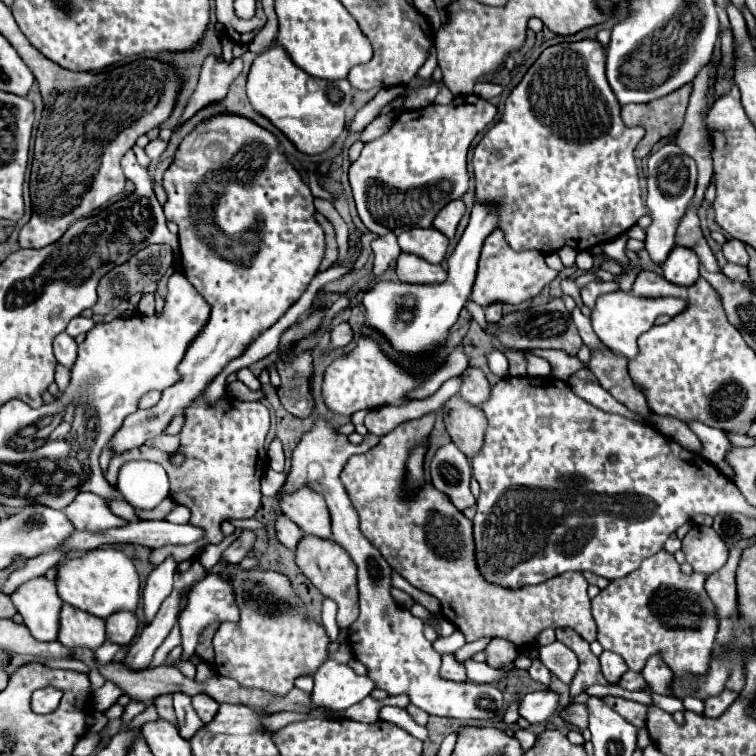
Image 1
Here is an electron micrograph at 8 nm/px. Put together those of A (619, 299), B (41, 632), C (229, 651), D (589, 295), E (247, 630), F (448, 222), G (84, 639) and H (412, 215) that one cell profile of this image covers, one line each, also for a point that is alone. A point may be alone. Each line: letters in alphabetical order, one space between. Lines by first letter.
A
B
C E
D
F
G
H

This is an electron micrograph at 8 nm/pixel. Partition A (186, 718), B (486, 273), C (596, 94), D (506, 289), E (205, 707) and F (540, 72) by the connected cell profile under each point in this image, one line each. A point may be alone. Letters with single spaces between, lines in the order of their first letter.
A
B D
C F
E

